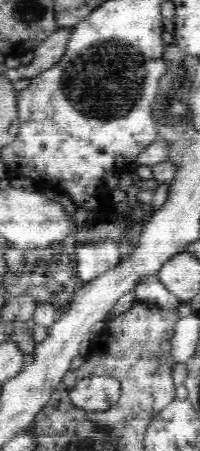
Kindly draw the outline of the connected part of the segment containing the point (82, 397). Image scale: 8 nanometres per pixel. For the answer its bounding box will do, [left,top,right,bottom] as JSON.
[69,376,119,409]

